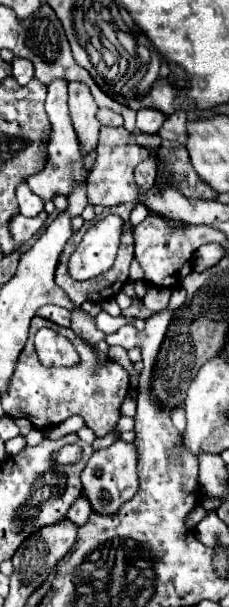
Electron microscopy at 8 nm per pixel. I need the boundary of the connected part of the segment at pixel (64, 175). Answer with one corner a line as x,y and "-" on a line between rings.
55,78
49,84
49,94
47,94
47,114
53,126
51,138
49,138
49,160
45,164
45,168
33,176
27,178
29,188
41,196
43,200
53,200
57,194
69,194
69,190
75,188
75,184
80,184
83,180
87,180
88,174
83,168
81,158
81,150
79,150
79,140
77,140
77,132
71,124
71,116
69,116
69,106
67,106
67,82
61,78

